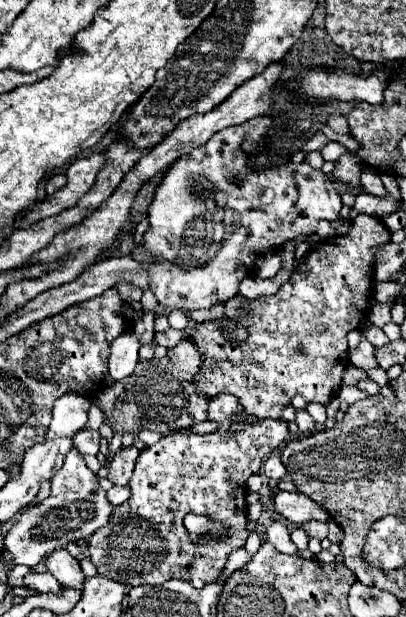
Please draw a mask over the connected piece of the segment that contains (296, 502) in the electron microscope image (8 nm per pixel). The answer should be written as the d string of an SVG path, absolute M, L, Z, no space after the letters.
M277 492L273 496L273 508L291 524L303 524L305 520L329 520L329 514L319 504L299 492Z

